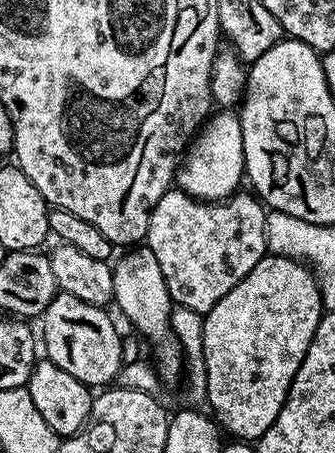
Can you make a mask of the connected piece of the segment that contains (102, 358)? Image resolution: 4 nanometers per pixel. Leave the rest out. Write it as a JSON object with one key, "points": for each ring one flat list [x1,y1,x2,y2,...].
{"points":[[59,292,40,319,40,342,45,357,91,388,109,387,124,365,122,338,106,313,101,306,84,304,76,296]]}

